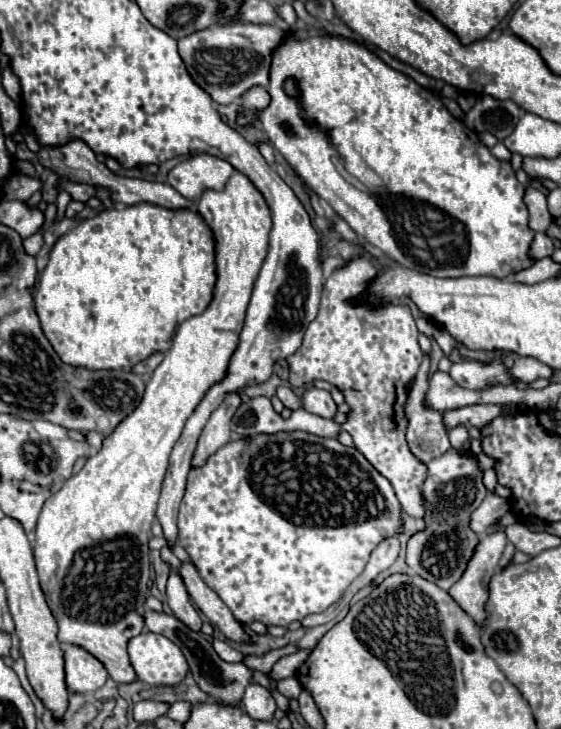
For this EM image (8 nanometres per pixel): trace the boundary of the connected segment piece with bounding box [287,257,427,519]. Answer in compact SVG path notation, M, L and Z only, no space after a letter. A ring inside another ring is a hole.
M357 257L331 273L323 289L317 319L305 331L303 345L287 359L291 371L289 383L299 387L299 377L303 377L303 387L312 385L315 380L329 381L345 395L351 413L343 429L353 437L355 447L365 459L391 481L401 509L407 515L421 519L423 501L419 487L427 467L419 463L407 447L407 419L401 411L401 405L407 399L407 385L423 361L417 343L419 331L409 307L389 303L387 307L371 309L357 303L375 275L377 267L369 257Z

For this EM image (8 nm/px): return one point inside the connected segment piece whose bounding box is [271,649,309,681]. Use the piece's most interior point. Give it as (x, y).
(287, 666)

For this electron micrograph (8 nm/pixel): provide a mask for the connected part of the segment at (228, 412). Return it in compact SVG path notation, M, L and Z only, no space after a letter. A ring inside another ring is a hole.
M231 393L219 405L219 409L215 409L211 413L211 417L209 417L201 437L199 437L199 443L197 443L191 467L203 467L207 463L207 459L229 441L229 437L231 437L229 423L231 423L231 417L233 417L233 413L237 411L239 405L241 405L239 395Z

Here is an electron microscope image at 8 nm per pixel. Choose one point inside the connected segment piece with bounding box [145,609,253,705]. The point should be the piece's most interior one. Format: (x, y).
(226, 681)

